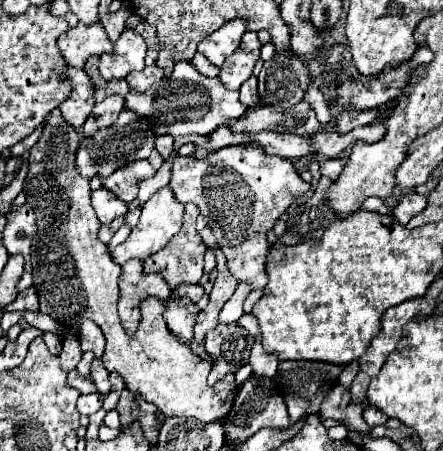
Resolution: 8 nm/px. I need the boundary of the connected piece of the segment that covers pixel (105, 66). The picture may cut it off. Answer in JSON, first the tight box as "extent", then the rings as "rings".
{"extent":[99,29,145,79],"rings":[[[127,29],[115,41],[113,53],[99,57],[99,73],[103,79],[125,79],[129,71],[141,71],[145,67],[145,39],[135,31]]]}

